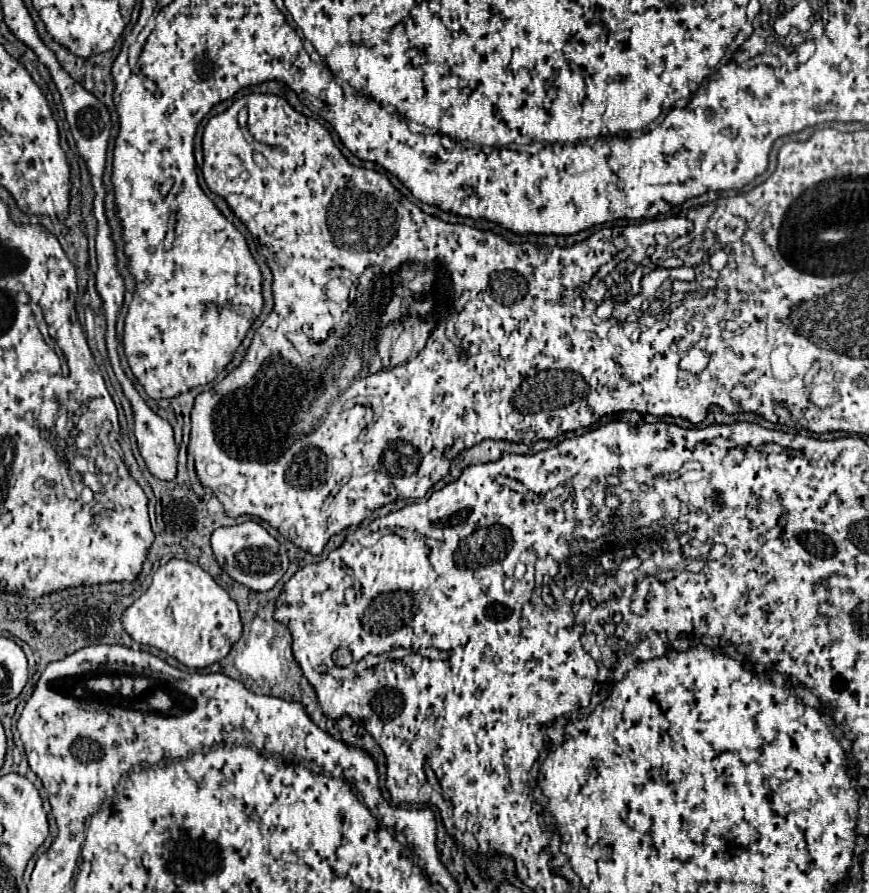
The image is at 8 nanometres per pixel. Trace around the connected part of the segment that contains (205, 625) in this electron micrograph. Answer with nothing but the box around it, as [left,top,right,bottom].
[123,559,241,669]

